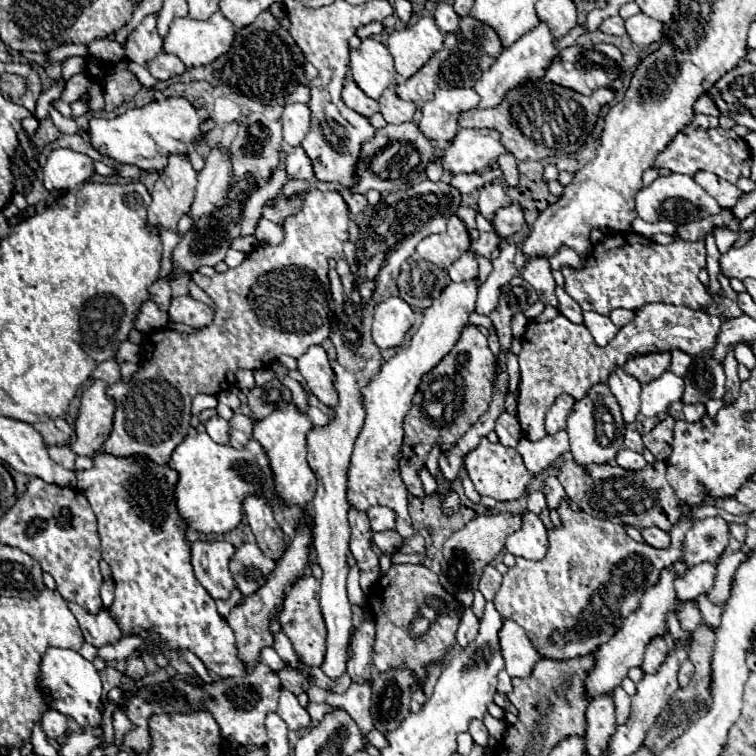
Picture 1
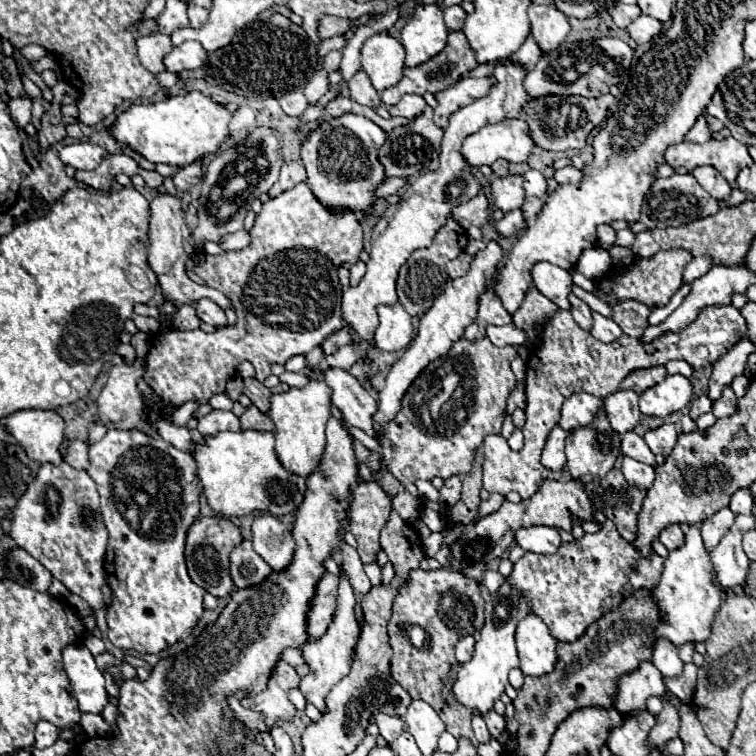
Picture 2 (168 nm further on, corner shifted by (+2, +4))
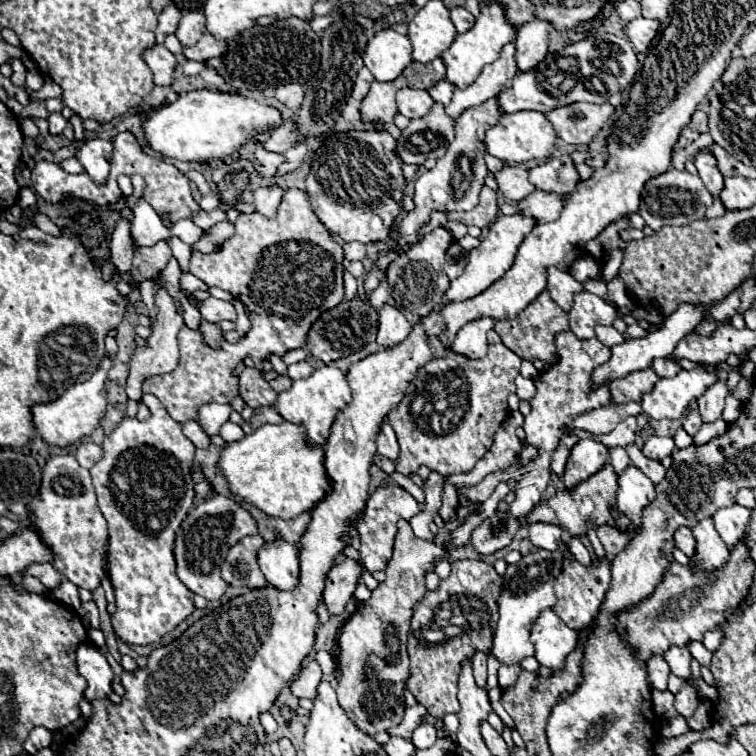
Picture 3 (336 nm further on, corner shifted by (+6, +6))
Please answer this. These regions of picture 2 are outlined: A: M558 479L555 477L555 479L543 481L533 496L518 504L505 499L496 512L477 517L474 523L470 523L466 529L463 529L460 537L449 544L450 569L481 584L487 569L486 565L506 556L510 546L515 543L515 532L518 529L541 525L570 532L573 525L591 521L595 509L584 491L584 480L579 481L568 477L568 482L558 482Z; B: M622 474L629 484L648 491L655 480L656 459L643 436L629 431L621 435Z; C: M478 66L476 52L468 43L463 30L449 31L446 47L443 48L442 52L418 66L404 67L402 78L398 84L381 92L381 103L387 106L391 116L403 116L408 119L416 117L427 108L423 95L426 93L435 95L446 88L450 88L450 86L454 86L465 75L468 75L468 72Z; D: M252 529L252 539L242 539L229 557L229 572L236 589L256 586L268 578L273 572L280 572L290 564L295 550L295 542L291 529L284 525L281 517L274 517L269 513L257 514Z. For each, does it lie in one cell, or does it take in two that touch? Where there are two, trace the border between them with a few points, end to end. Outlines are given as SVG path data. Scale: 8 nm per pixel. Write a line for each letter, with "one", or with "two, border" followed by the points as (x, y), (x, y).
A: one
B: two, border (623, 455), (629, 455), (654, 467)
C: two, border (422, 95), (406, 93), (395, 103), (387, 107)
D: two, border (251, 540), (253, 549), (273, 570)

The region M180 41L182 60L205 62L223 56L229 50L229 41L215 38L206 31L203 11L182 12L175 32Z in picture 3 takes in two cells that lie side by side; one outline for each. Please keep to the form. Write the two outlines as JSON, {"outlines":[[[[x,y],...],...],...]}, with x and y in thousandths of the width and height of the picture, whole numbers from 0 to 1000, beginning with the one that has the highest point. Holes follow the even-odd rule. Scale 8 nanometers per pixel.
{"outlines":[[[[269,15],[241,16],[231,42],[241,65],[261,60],[270,42],[272,42],[272,33]]],[[[275,41],[270,42],[261,60],[241,65],[241,79],[271,82],[279,77],[295,74],[303,66],[303,54],[284,50]]]]}

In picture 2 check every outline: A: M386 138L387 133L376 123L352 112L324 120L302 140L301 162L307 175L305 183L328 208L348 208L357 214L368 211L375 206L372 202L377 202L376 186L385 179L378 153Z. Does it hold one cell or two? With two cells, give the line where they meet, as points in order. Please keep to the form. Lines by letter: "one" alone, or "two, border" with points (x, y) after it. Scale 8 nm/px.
A: one

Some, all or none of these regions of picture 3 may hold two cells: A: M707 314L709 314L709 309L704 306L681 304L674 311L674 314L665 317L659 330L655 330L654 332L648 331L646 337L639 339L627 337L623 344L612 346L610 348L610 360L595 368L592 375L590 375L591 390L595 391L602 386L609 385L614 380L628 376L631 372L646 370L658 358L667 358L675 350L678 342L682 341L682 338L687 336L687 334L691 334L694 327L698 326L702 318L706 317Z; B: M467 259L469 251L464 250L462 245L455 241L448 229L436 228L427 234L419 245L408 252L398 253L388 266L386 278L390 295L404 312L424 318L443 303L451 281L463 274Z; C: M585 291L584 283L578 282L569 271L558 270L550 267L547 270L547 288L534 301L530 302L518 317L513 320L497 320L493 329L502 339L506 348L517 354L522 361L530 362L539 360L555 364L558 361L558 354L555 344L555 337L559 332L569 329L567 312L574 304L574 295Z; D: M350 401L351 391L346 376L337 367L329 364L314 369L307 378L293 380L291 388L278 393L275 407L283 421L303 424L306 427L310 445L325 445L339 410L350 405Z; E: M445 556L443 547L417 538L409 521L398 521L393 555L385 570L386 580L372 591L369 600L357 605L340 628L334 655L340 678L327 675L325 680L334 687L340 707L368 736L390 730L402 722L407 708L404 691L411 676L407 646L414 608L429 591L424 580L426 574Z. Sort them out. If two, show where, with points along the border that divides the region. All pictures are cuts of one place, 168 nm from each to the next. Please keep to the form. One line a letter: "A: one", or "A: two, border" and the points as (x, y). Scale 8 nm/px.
A: one
B: two, border (454, 241), (445, 250), (442, 262), (443, 272), (451, 280)
C: two, border (544, 289), (549, 293), (551, 299), (566, 312)
D: one
E: one

